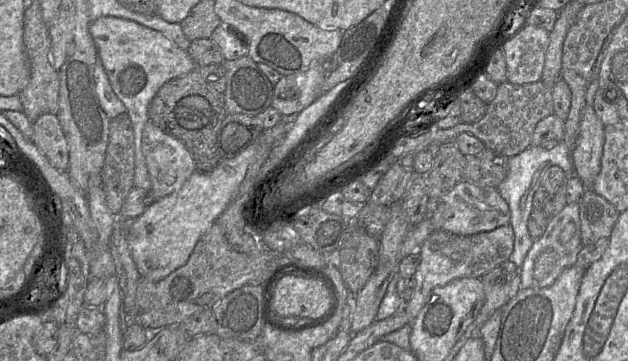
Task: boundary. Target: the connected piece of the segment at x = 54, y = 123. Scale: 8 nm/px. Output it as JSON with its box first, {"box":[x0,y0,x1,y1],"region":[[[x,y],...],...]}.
{"box":[32,115,69,171],"region":[[[40,115],[32,126],[32,142],[45,154],[52,166],[60,171],[67,171],[69,149],[57,115]]]}

